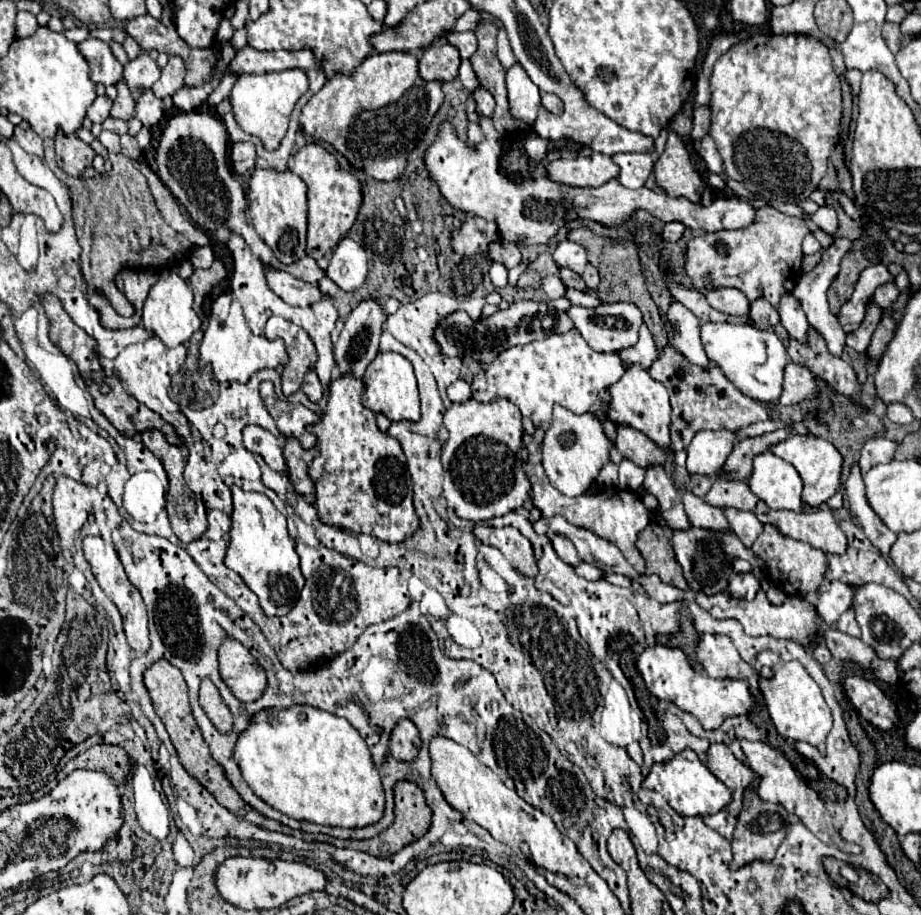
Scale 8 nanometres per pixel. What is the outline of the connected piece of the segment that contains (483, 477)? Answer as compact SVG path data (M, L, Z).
M469 399L465 403L453 403L443 415L443 425L449 431L449 439L443 445L443 495L457 517L469 521L485 521L491 517L505 515L525 503L531 493L531 483L523 471L523 461L527 459L527 449L523 445L523 423L521 411L509 399L491 399L489 403L479 403Z

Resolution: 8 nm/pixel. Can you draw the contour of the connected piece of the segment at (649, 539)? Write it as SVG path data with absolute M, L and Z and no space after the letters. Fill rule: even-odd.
M649 523L637 539L637 549L647 563L647 573L655 573L663 583L675 585L679 589L688 589L687 581L681 573L681 567L675 559L673 547L659 523Z

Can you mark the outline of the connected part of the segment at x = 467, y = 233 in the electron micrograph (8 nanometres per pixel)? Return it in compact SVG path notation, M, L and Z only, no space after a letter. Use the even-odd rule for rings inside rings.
M467 217L459 229L451 233L451 247L459 255L483 253L489 257L489 245L499 239L495 221L485 221L479 217Z

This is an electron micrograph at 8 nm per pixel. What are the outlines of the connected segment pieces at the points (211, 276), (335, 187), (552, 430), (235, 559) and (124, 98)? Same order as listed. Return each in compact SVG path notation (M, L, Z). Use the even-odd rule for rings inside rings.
M213 261L213 265L211 265L209 269L195 269L193 275L189 277L189 287L191 287L191 291L195 293L195 307L193 307L193 309L195 309L197 315L203 319L203 327L205 327L205 321L207 321L207 317L205 317L205 313L203 313L203 309L201 309L203 297L205 297L207 291L209 291L213 285L217 285L223 277L225 277L225 267L223 267L221 261Z
M307 143L293 155L291 167L307 183L307 203L309 203L309 233L307 233L307 255L321 259L329 249L333 249L351 229L357 213L363 205L363 185L361 181L347 173L339 161L321 145Z
M555 405L553 407L553 423L545 431L541 451L543 451L543 467L555 489L569 497L583 495L591 483L595 483L601 467L609 463L611 439L603 431L603 421L593 413L575 415L569 409Z
M237 485L231 487L233 493L233 515L231 515L231 541L225 557L225 565L241 575L247 587L259 597L259 603L267 617L287 615L305 585L299 569L299 555L295 551L295 541L287 533L285 515L277 511L271 499L263 493L247 493Z
M117 83L117 93L119 93L119 95L117 95L117 99L113 101L111 117L123 119L123 121L135 117L135 101L133 101L133 97L131 97L129 87L123 85L123 83Z

